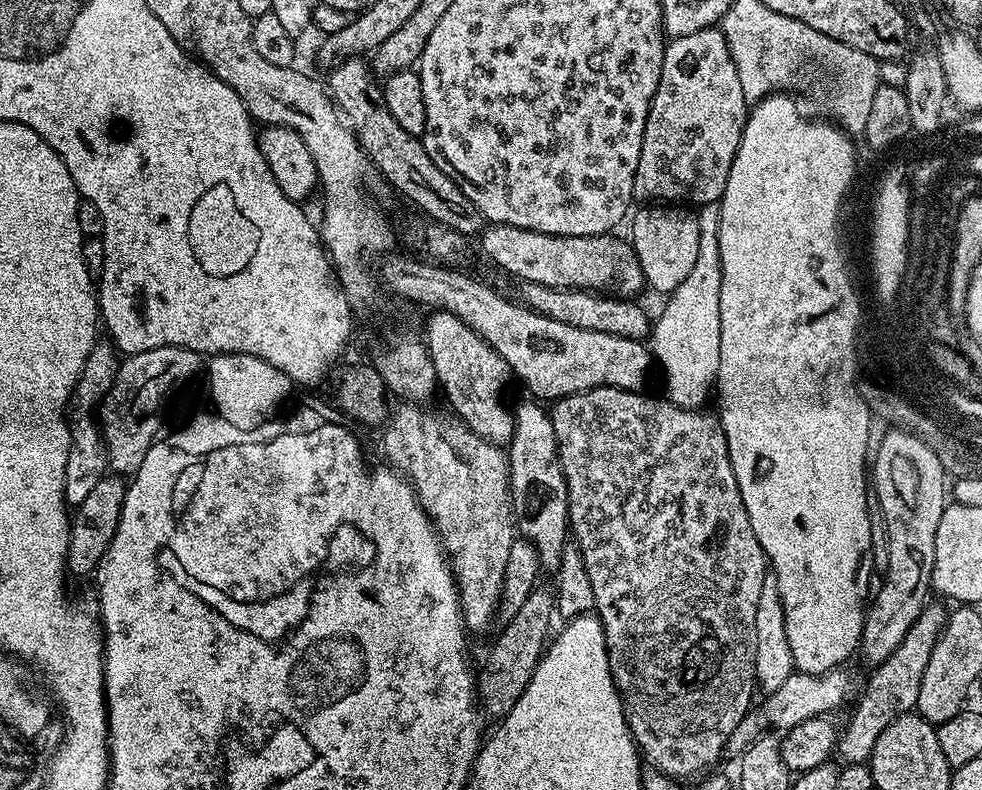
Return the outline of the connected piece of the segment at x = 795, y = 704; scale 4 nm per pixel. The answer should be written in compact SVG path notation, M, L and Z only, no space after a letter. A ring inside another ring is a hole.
M843 667L833 668L832 671L823 672L820 676L811 676L805 672L792 672L780 690L767 693L763 697L765 700L761 704L759 701L745 714L742 722L734 726L734 734L730 734L728 739L727 755L738 758L759 736L765 735L769 730L779 730L785 733L810 718L828 716L835 708L842 707L852 692L852 676L844 671Z

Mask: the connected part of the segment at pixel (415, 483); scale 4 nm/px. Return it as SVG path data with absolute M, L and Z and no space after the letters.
M404 402L399 406L383 429L384 456L389 460L385 461L411 484L444 545L460 592L465 625L484 628L497 615L506 558L510 558L514 539L507 451L483 440L459 419L447 420L419 404Z

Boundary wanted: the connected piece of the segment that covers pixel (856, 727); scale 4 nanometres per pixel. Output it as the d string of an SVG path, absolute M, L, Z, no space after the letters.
M935 602L925 604L914 626L910 626L906 638L902 638L898 650L894 650L894 654L890 654L886 662L871 669L872 677L869 678L848 725L842 728L838 736L838 756L841 756L844 764L863 764L871 761L874 742L878 742L882 730L886 730L886 726L890 726L890 722L894 722L899 716L907 716L915 709L926 664L948 617L949 613L942 605Z

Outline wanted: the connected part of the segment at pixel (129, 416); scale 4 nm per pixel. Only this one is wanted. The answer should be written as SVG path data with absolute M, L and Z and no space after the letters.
M158 346L154 350L128 356L121 363L112 389L102 404L105 412L102 435L108 451L108 468L115 475L131 477L138 466L142 466L146 450L150 450L150 446L165 431L163 428L172 420L171 400L191 382L192 375L199 368L201 371L201 353L186 350L182 346Z

